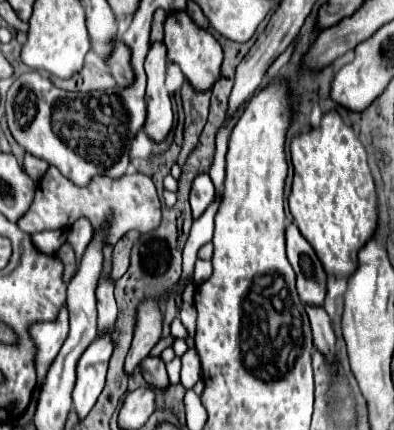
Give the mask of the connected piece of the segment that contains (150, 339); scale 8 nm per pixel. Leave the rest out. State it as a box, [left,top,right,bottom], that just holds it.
[125,299,163,375]

